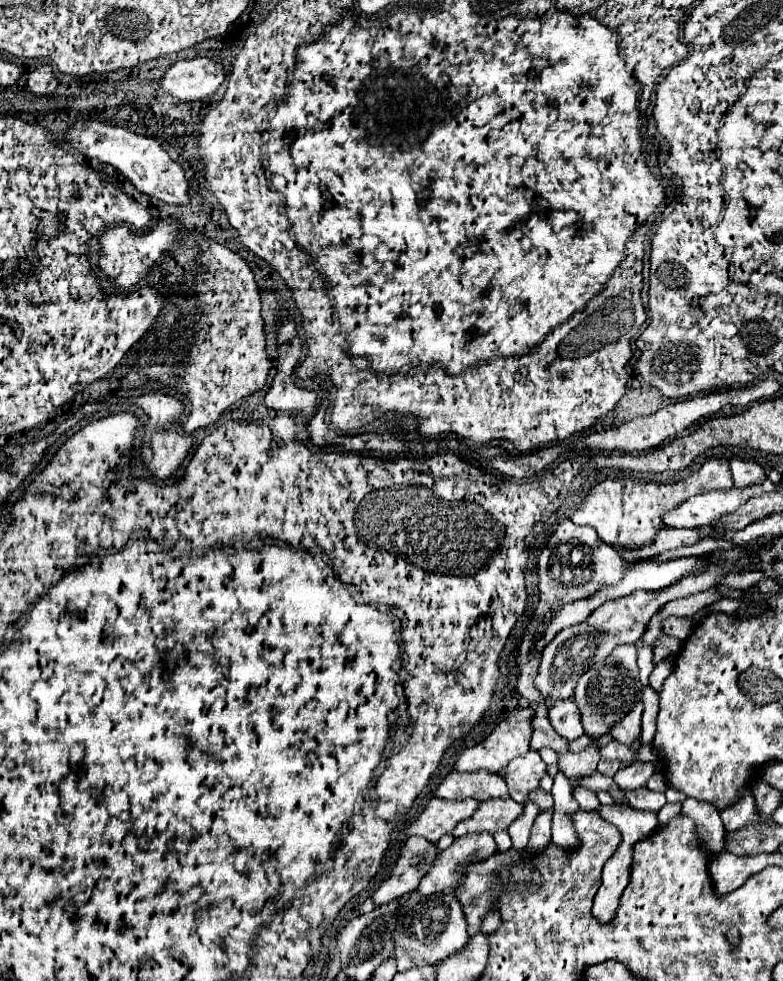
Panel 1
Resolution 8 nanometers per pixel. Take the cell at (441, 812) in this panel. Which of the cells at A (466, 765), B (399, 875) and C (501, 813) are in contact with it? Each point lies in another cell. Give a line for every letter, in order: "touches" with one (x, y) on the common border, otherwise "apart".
A: apart
B: touches (422, 837)
C: touches (468, 818)

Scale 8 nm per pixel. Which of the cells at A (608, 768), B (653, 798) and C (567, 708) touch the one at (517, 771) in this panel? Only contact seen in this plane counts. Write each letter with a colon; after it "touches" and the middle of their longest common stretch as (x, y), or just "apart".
A: apart
B: apart
C: apart

